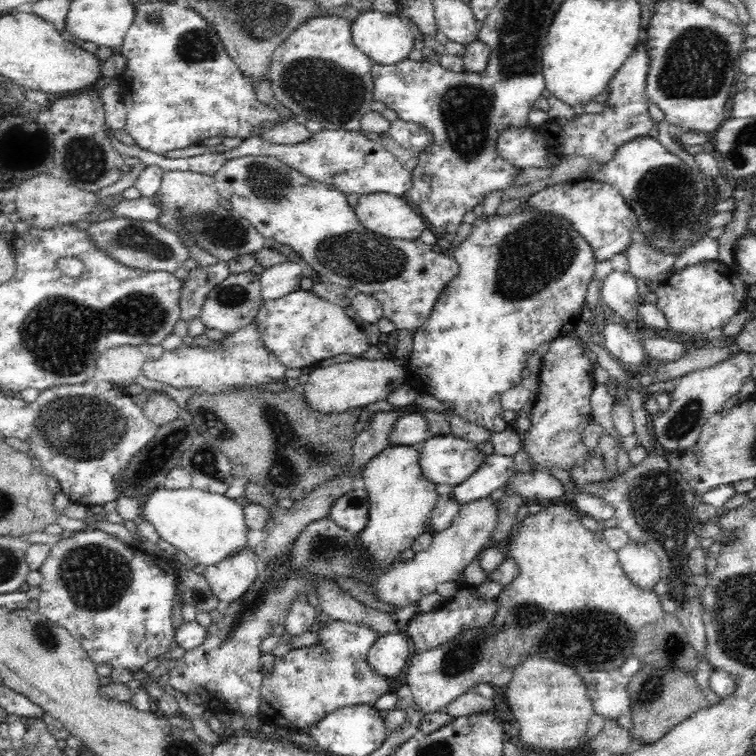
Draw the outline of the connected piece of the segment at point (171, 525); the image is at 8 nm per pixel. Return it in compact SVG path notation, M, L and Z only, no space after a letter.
M161 487L147 496L142 512L144 520L154 524L161 538L182 550L197 565L214 566L248 548L249 530L243 501L194 488L168 490Z

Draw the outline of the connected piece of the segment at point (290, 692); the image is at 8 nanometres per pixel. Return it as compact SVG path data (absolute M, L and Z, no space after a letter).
M322 618L316 644L290 649L282 658L276 657L272 672L263 676L262 722L290 728L294 733L306 733L335 710L375 705L392 688L390 678L370 669L368 654L377 638L369 622Z

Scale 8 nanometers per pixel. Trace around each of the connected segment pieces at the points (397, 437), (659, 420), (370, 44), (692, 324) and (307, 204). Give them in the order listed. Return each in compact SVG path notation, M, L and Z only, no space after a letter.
M421 412L404 414L391 428L389 444L392 446L419 446L423 439L428 438L427 430L428 425Z
M741 351L721 364L690 372L680 377L680 380L676 380L676 388L668 393L671 397L670 406L652 416L652 428L656 434L656 442L666 450L678 450L679 452L696 446L702 426L710 416L722 409L722 404L728 398L737 395L742 383L751 376L752 367L752 354Z
M368 10L359 14L351 22L351 37L356 48L370 57L372 62L388 64L397 63L409 57L410 51L414 49L414 39L417 34L413 26L410 26L409 22L398 16L396 12L386 14L386 12Z
M718 259L685 266L684 270L670 276L661 283L653 297L656 306L666 317L668 331L686 335L684 343L695 342L700 334L712 328L723 328L734 314L744 310L750 301L747 296L749 284L742 282L740 272L734 265L726 265Z
M248 155L232 158L223 163L213 177L219 196L232 202L233 210L258 229L265 239L292 247L296 255L308 262L322 280L356 288L360 293L377 298L383 316L391 320L397 329L414 331L422 326L432 314L445 287L461 272L455 256L434 252L420 239L385 238L367 230L358 221L354 208L348 204L342 190L314 181L276 157Z

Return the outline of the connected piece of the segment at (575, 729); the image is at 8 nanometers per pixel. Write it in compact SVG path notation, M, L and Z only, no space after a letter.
M530 653L513 668L511 677L512 682L508 683L502 693L506 697L507 705L512 709L512 715L520 725L521 742L534 746L537 752L576 748L580 738L587 732L588 722L595 714L584 674L578 674L576 669L566 663L558 662L546 655Z

